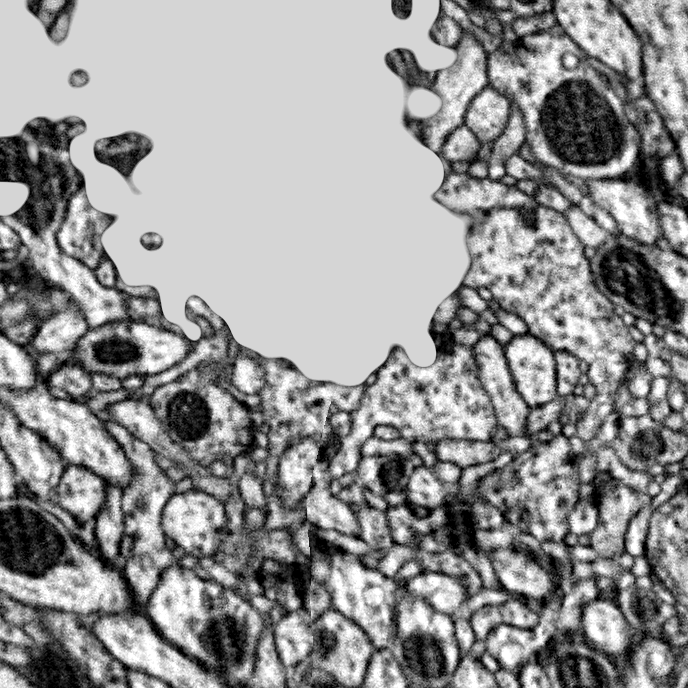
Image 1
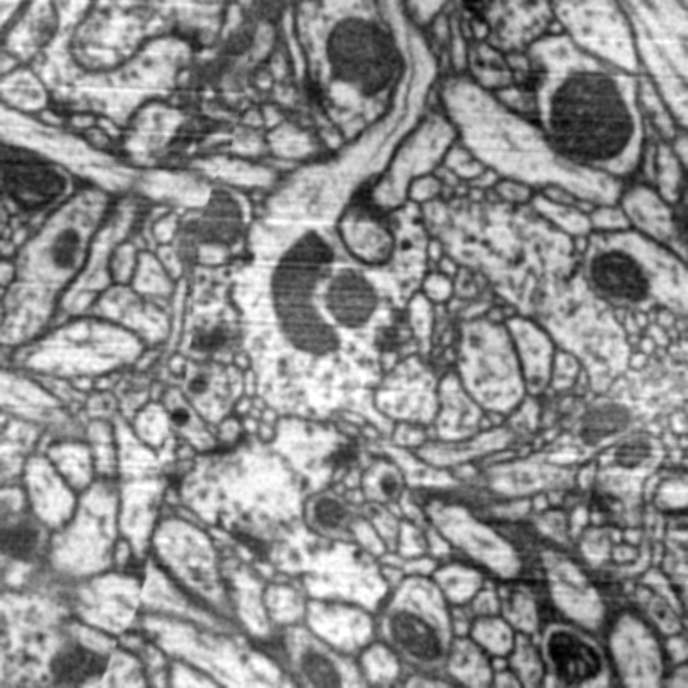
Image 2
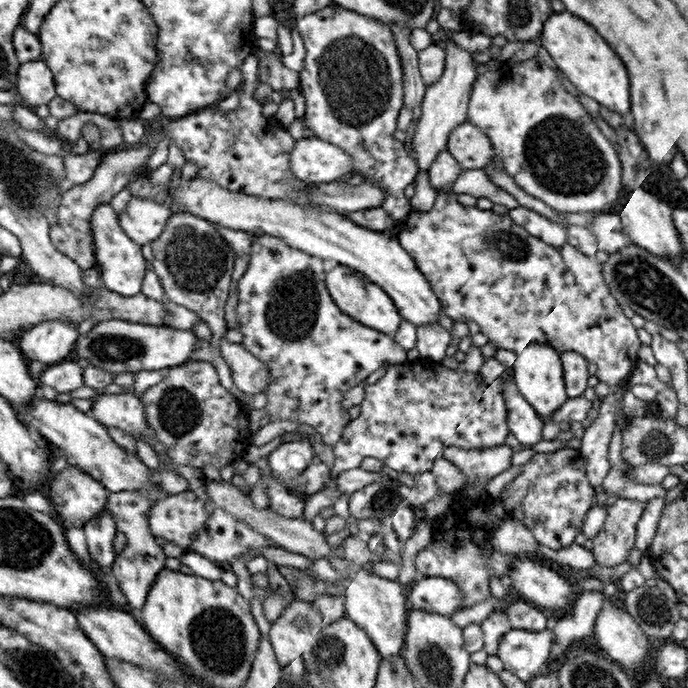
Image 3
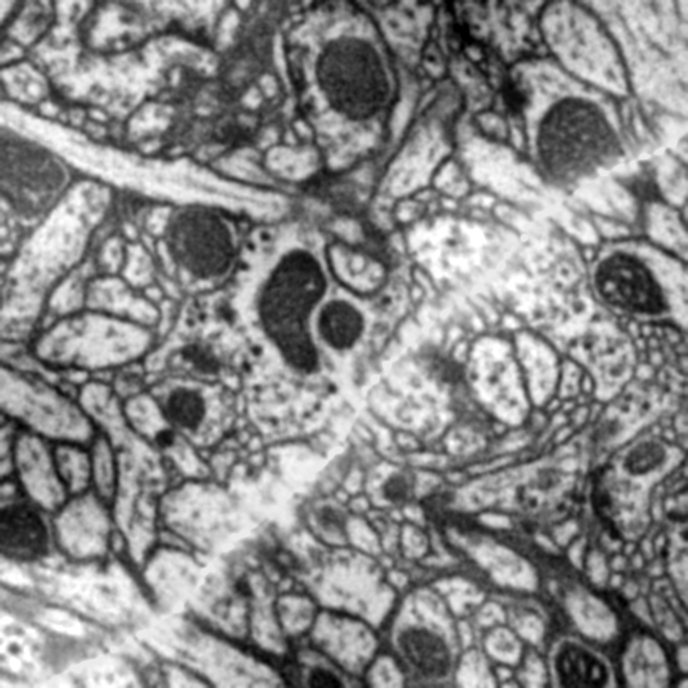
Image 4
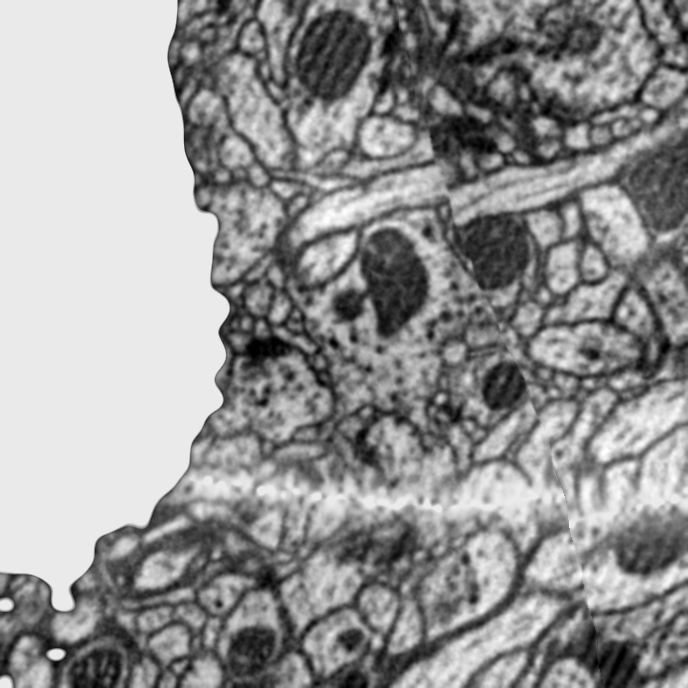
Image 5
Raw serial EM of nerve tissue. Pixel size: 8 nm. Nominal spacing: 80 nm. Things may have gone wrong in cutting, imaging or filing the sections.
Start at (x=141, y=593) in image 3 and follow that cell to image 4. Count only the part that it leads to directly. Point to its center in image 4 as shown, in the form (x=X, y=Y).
(x=139, y=480)

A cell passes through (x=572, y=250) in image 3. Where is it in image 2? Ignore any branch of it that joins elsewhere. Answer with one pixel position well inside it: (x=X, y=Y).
(x=576, y=224)

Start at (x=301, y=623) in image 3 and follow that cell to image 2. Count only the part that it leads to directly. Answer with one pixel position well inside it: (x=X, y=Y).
(x=284, y=606)

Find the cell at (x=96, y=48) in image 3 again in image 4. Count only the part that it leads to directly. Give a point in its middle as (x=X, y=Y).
(x=117, y=83)

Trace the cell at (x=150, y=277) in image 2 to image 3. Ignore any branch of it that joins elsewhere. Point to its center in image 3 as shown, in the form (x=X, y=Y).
(x=121, y=262)

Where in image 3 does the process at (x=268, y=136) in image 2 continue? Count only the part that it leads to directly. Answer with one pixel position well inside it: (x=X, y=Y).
(x=313, y=160)

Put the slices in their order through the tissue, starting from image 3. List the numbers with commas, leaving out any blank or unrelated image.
3, 1, 5, 4, 2

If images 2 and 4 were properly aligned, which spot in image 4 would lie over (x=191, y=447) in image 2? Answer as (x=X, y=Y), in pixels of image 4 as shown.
(x=178, y=470)

